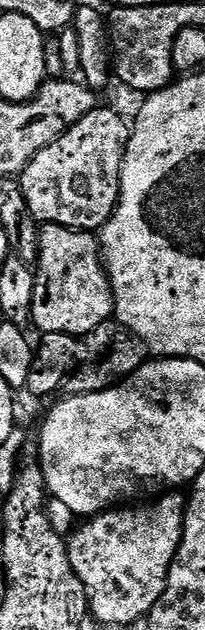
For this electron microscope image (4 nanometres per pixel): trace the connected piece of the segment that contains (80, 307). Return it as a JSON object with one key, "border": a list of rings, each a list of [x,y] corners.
{"border":[[[43,224],[39,228],[39,251],[34,270],[36,284],[31,326],[37,327],[37,332],[83,337],[113,318],[116,299],[104,268],[100,240],[93,232]]]}

